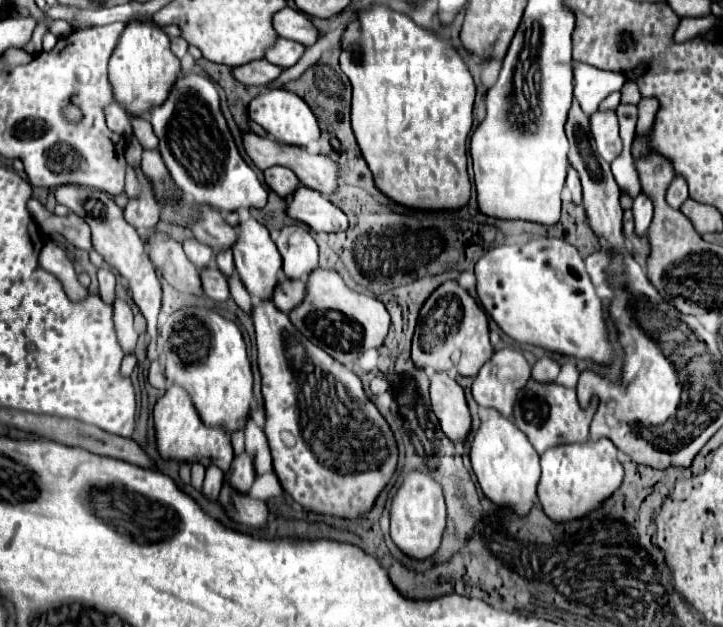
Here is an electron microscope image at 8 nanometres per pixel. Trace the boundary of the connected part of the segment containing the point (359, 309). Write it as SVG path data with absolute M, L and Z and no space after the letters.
M321 268L307 278L307 296L289 318L307 340L323 348L347 368L351 368L351 364L369 348L379 348L389 332L389 312L375 296L363 296L349 290L335 270Z

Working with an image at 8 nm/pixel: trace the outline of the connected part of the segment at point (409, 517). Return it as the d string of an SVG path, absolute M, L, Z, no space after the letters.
M429 472L407 474L391 508L391 540L409 558L427 560L439 550L443 532L445 532L445 500L439 484L433 480Z

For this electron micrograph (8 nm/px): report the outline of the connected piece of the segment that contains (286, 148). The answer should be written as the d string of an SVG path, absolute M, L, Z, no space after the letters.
M243 132L243 148L245 148L247 156L253 160L253 164L259 170L265 170L265 168L271 168L271 166L285 166L285 168L295 172L295 176L299 178L299 182L303 186L317 190L323 196L329 196L331 190L335 192L335 186L337 186L337 164L331 158L327 158L327 156L309 154L305 148L279 144L279 142L271 140L271 138L261 138L261 136L253 134L253 132Z

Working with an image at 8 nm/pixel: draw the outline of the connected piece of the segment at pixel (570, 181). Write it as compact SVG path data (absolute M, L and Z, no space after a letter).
M569 168L569 174L567 174L567 188L569 188L571 196L573 196L573 204L581 206L581 204L583 204L583 200L581 200L581 184L579 184L579 174L577 174L573 168Z

